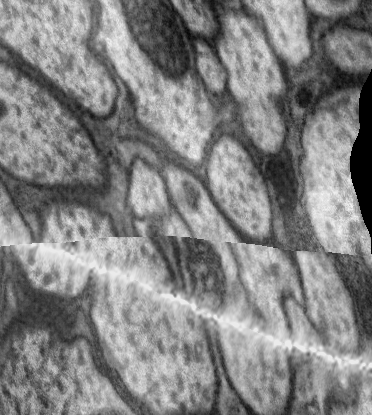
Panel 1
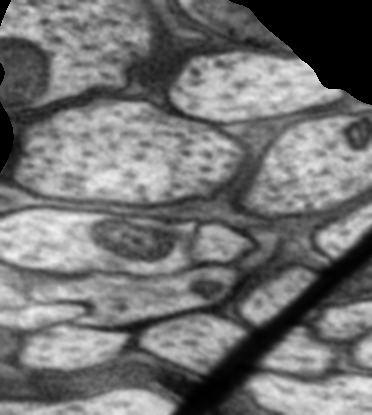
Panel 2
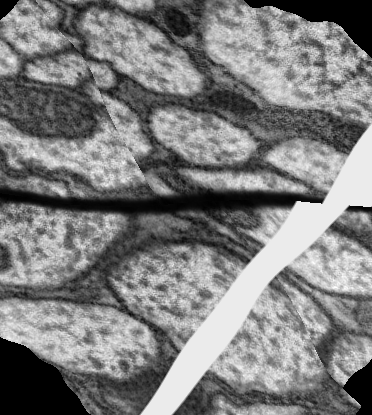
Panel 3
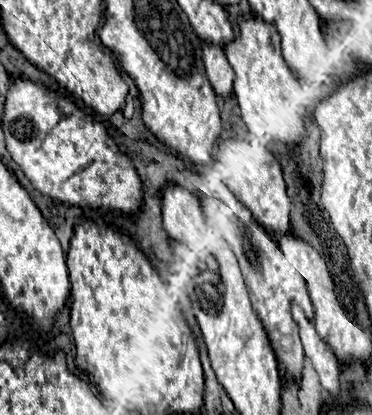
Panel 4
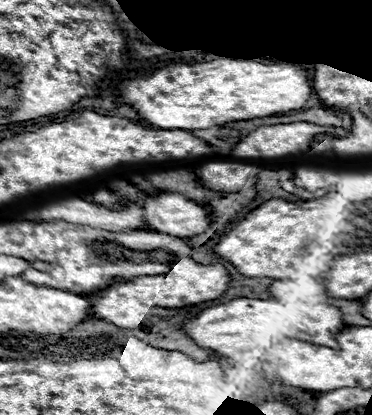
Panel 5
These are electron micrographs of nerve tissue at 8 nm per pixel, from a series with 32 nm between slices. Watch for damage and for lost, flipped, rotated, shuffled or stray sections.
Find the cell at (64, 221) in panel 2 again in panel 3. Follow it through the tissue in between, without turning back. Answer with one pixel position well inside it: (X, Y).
(328, 258)

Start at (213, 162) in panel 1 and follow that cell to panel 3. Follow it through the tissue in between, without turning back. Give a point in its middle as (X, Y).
(199, 136)

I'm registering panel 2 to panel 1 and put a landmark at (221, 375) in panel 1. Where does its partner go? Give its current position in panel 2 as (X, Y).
(42, 202)

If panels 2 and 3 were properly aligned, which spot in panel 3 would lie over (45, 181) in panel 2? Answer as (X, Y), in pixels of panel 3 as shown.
(305, 310)

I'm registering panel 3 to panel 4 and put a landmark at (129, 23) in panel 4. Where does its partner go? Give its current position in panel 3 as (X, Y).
(20, 137)

